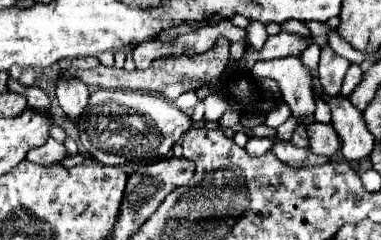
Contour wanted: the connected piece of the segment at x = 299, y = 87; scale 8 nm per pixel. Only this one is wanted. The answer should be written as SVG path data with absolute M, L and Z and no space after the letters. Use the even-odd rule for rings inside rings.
M298 56L278 58L278 60L260 60L252 68L254 78L272 78L280 84L282 102L288 104L294 118L298 118L298 126L290 138L292 146L306 148L306 124L302 120L314 116L316 100L310 82L310 72L302 66Z

